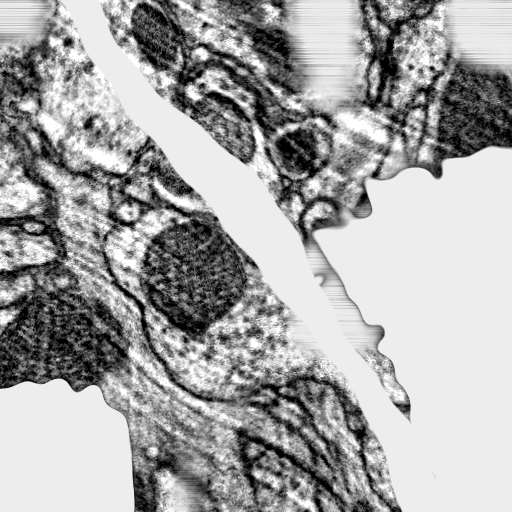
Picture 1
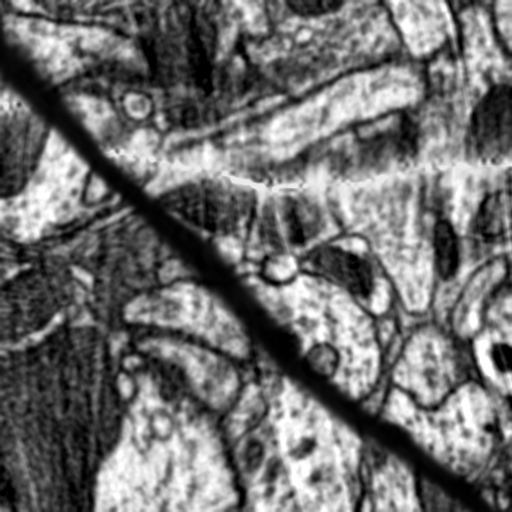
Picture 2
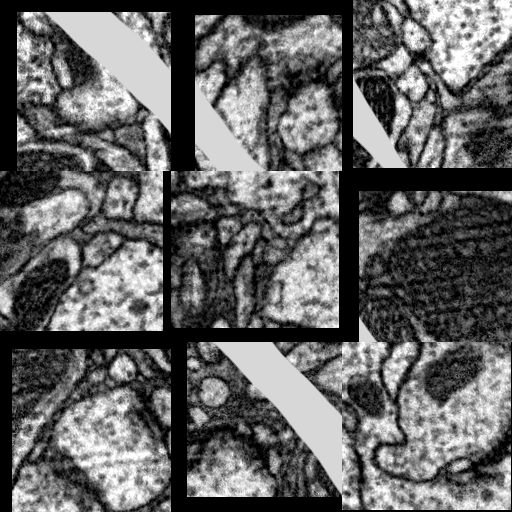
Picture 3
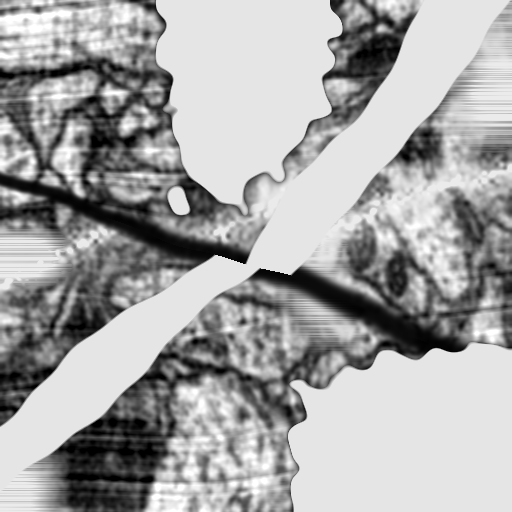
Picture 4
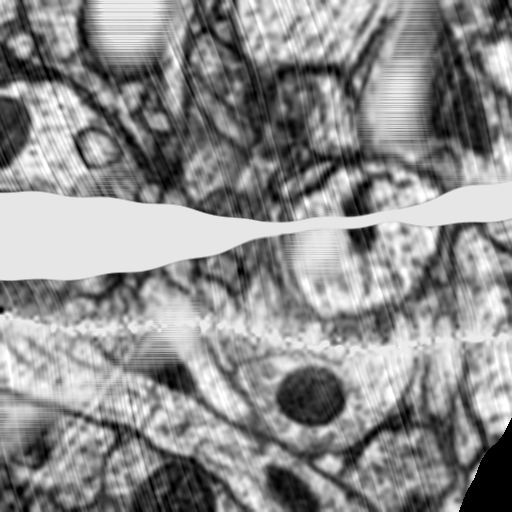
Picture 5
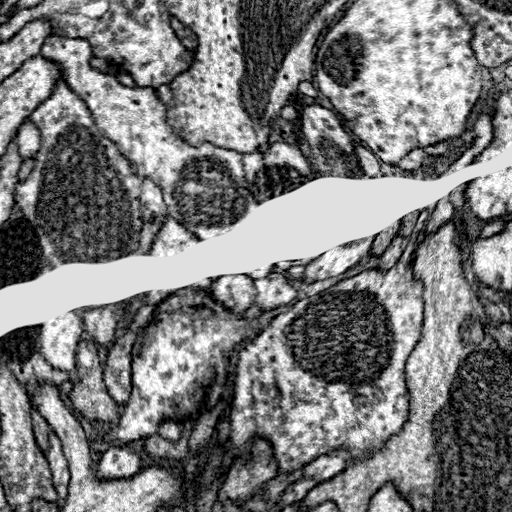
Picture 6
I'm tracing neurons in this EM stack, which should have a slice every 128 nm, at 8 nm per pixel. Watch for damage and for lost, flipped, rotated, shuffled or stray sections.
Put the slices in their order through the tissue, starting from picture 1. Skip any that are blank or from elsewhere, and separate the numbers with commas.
1, 6, 3, 2, 4, 5

